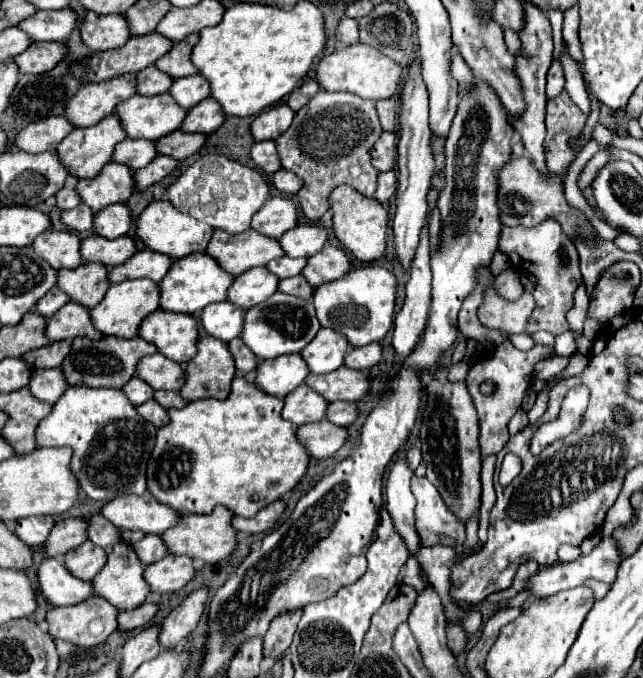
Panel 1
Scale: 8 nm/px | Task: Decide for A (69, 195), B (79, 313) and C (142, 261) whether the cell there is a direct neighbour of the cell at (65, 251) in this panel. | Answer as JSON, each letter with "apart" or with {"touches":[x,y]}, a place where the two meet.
{"A":"apart","B":"apart","C":"apart"}

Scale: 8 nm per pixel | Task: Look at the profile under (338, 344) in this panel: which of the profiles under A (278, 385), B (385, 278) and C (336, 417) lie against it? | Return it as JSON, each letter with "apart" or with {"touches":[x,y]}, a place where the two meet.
{"A":{"touches":[304,361]},"B":{"touches":[339,332]},"C":"apart"}

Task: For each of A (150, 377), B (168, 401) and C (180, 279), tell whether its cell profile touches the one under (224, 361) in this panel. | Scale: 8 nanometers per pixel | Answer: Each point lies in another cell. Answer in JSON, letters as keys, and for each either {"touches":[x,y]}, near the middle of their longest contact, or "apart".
{"A":{"touches":[184,379]},"B":{"touches":[183,397]},"C":"apart"}

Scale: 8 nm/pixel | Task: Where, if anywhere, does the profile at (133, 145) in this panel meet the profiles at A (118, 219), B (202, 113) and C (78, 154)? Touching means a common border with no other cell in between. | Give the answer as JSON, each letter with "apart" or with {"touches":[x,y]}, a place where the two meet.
{"A":"apart","B":"apart","C":{"touches":[115,147]}}

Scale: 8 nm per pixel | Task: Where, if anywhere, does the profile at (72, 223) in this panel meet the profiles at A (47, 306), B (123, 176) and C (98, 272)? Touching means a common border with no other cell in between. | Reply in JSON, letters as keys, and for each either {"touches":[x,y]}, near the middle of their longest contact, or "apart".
{"A":"apart","B":{"touches":[88,206]},"C":"apart"}

